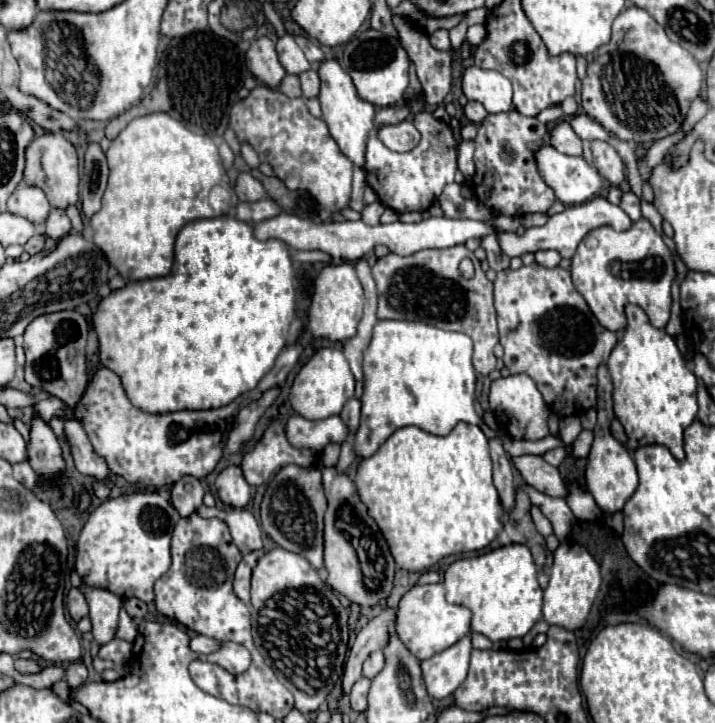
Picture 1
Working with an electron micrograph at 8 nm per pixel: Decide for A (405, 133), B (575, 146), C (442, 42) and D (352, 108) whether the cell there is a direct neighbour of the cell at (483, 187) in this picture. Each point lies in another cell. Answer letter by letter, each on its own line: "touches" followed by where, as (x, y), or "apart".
A: apart
B: touches (548, 135)
C: apart
D: apart

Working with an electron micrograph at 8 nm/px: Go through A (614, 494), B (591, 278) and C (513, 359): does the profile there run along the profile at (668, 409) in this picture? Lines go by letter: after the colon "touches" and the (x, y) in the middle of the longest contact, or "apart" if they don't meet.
A: touches (612, 389)
B: touches (645, 314)
C: touches (610, 352)

